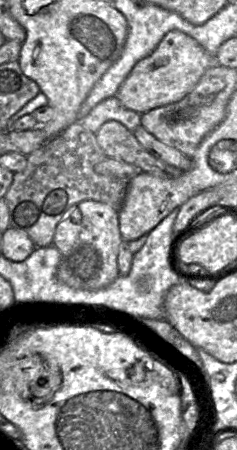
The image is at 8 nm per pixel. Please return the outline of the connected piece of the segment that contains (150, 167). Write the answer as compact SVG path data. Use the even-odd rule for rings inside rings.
M115 120L106 121L96 132L96 140L107 157L139 167L142 172L174 179L183 171L150 154L136 139L134 133Z

